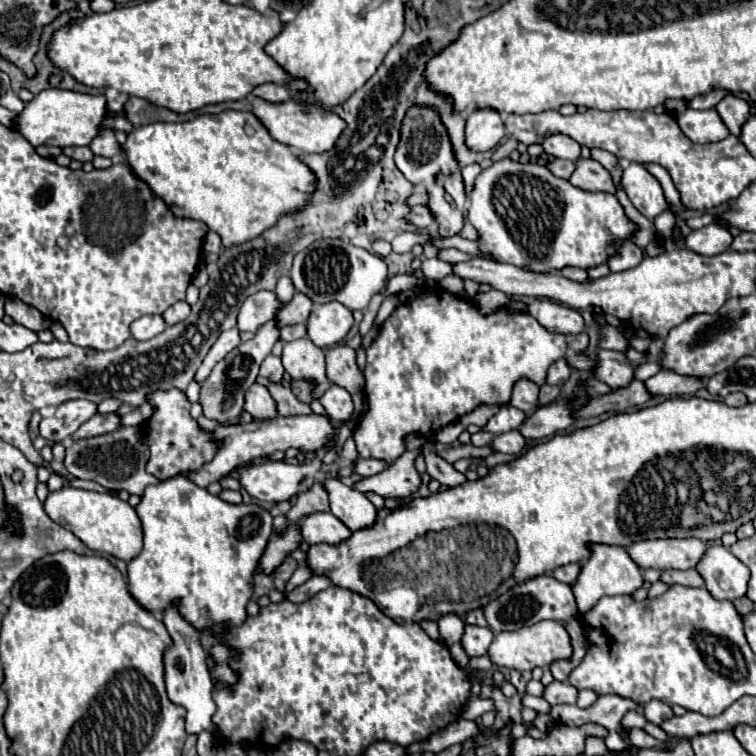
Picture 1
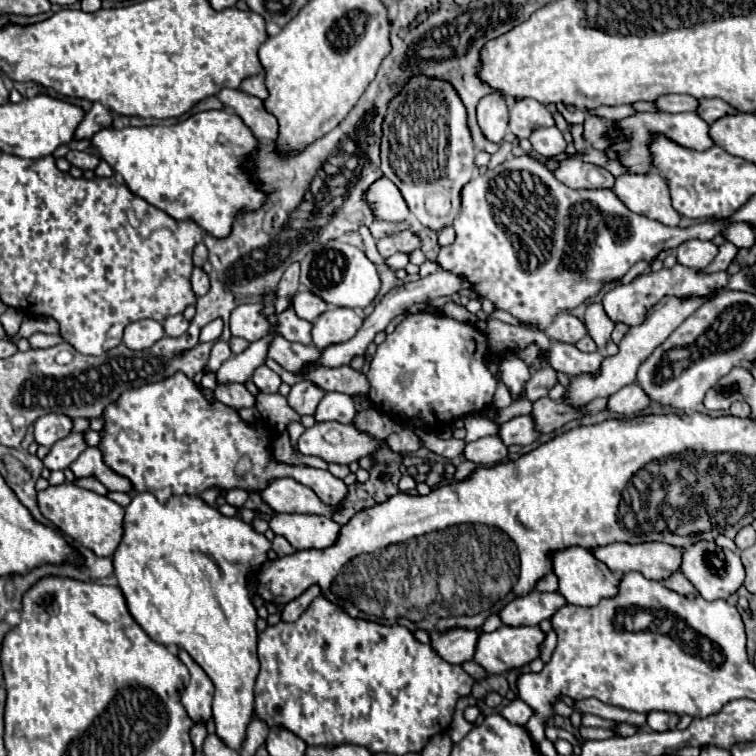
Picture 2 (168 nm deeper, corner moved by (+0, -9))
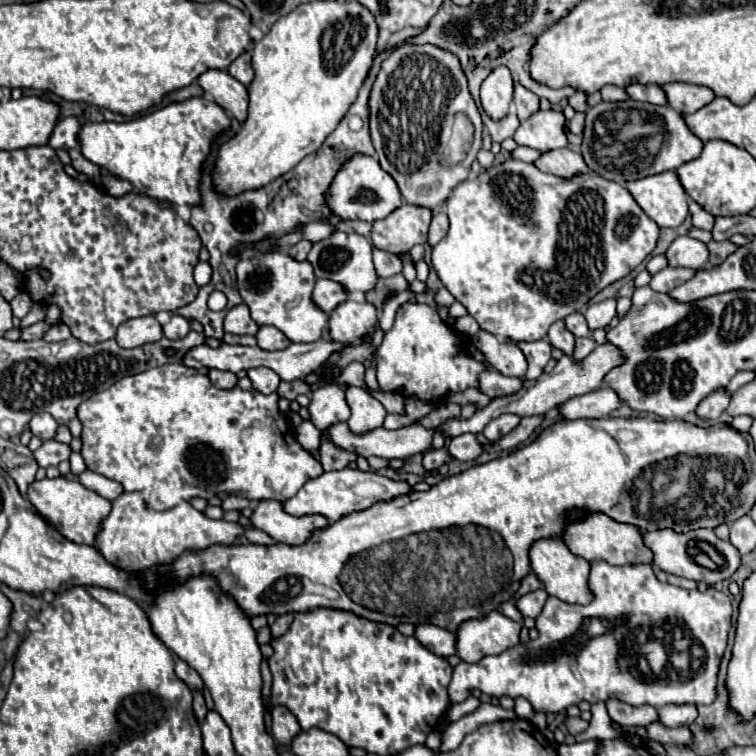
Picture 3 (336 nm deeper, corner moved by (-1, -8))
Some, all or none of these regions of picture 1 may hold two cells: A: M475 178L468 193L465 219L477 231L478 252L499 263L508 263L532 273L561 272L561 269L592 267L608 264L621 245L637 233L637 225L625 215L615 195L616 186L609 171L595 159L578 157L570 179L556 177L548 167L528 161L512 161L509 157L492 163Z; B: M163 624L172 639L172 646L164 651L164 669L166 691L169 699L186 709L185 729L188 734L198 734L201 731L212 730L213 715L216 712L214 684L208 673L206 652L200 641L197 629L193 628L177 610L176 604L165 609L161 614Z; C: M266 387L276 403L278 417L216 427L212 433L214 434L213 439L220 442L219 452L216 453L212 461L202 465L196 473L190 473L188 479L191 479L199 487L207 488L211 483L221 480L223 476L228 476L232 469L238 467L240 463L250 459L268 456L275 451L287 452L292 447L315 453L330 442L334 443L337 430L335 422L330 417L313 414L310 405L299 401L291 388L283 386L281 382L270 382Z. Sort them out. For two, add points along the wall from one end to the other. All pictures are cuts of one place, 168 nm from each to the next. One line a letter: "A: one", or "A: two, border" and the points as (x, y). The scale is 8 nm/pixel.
A: two, border (567, 180), (584, 190), (605, 190), (614, 194)
B: one
C: two, border (312, 414), (295, 415), (278, 416)

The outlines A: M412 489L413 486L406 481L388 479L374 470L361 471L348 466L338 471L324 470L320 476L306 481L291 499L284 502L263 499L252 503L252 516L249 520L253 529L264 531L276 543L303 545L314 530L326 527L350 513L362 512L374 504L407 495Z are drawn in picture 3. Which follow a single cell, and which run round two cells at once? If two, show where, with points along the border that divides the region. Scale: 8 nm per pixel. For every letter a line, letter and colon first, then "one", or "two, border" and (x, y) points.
A: two, border (283, 502), (282, 507), (289, 514), (308, 515), (310, 513), (319, 513), (329, 522)

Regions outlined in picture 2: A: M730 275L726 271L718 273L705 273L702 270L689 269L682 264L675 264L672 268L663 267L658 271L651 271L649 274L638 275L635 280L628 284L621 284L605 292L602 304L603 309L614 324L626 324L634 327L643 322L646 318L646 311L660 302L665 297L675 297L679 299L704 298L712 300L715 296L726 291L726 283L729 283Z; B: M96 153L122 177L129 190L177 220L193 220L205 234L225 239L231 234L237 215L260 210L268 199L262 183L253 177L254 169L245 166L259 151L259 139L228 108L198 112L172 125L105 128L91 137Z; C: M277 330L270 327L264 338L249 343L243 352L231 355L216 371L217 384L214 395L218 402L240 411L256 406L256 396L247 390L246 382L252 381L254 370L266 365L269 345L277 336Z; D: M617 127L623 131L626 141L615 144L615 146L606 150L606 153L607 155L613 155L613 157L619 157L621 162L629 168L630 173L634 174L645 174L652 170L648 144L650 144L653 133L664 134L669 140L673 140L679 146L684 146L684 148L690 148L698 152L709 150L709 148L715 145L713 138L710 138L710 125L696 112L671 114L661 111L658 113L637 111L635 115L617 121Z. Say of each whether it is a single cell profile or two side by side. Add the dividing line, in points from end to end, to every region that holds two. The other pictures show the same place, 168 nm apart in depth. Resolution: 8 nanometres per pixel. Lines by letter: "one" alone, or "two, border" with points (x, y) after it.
A: one
B: one
C: two, border (218, 385), (226, 385), (230, 382), (245, 385)
D: one

